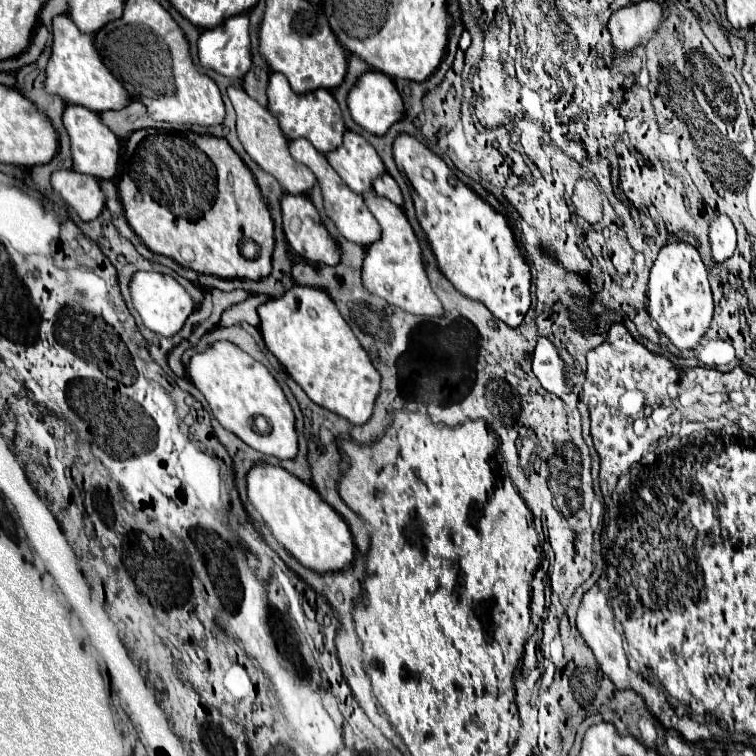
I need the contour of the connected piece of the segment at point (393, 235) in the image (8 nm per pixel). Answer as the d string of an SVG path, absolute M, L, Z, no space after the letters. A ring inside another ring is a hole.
M372 190L364 192L362 198L382 228L380 240L366 246L364 250L364 264L362 264L364 286L368 288L368 292L376 294L378 298L384 298L390 306L398 306L404 312L420 316L440 316L442 304L430 288L418 240L404 216L404 210L396 204L390 204L390 200L378 196Z

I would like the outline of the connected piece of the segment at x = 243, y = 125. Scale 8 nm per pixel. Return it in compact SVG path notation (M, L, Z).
M230 86L228 88L228 96L230 96L230 102L236 110L236 130L238 130L238 138L244 146L244 150L250 154L250 158L268 174L272 174L280 184L282 188L288 192L288 194L306 194L314 182L316 182L316 176L312 174L312 170L308 170L304 164L296 162L290 152L288 152L288 140L286 136L282 134L280 126L278 126L278 120L270 114L268 108L260 106L254 98L250 98L242 86Z

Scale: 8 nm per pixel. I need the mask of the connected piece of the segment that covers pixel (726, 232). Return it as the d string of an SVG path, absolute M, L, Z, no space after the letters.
M716 216L710 224L710 244L712 244L712 258L716 262L724 262L734 254L734 236L732 236L732 222L728 216Z

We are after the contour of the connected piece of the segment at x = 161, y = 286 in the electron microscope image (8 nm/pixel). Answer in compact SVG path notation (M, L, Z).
M136 272L130 280L130 296L144 326L162 336L174 336L194 310L194 302L188 292L172 276L158 272Z

